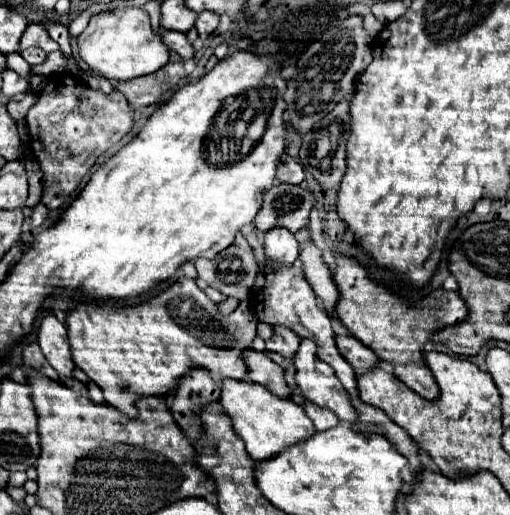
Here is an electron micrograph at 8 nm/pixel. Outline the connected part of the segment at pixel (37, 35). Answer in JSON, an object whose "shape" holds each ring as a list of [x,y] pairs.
{"shape":[[[28,24],[26,32],[20,38],[20,50],[26,50],[30,46],[40,46],[44,52],[58,50],[58,44],[48,36],[48,32],[40,24]]]}

